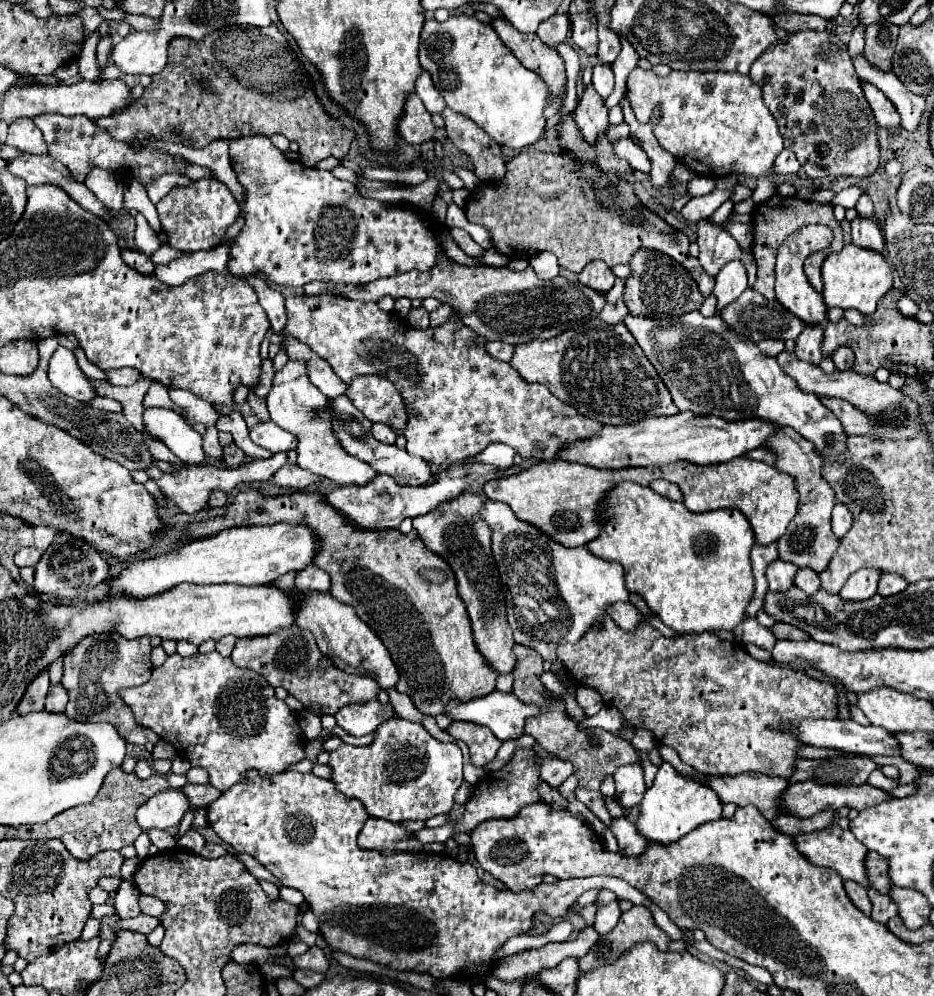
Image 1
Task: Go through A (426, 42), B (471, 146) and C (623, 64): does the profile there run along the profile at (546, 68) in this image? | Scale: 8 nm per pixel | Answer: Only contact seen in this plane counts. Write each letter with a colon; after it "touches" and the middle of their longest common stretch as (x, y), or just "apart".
A: touches (521, 62)
B: apart
C: apart

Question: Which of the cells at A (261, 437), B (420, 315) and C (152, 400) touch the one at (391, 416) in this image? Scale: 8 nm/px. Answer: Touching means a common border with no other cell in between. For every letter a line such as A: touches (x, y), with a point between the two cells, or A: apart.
A: apart
B: apart
C: apart

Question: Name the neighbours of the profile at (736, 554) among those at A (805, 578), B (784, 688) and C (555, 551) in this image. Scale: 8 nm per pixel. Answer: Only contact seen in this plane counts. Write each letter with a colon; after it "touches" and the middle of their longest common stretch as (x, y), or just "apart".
A: apart
B: touches (697, 633)
C: touches (611, 560)

